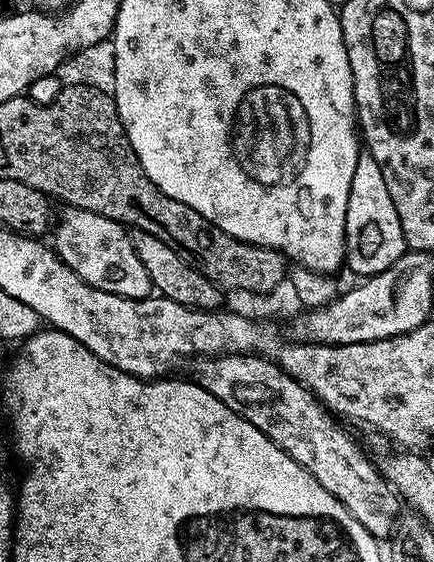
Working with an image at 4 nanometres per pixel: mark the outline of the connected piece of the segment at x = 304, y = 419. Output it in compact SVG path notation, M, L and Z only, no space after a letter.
M207 355L194 358L191 366L192 382L207 389L211 397L219 397L227 409L251 421L287 457L303 465L374 539L384 541L392 536L395 517L403 511L402 500L377 470L376 462L361 452L360 445L340 427L342 424L312 391L263 355Z

